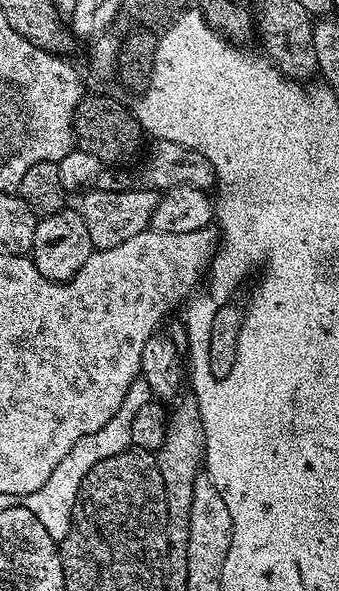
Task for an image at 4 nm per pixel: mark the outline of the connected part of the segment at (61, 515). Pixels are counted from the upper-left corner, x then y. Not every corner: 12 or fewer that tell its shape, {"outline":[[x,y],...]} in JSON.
{"outline":[[130,419],[105,422],[61,458],[41,490],[22,497],[63,541],[83,480],[132,447]]}

